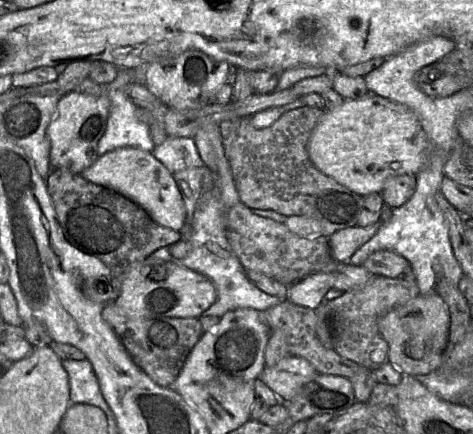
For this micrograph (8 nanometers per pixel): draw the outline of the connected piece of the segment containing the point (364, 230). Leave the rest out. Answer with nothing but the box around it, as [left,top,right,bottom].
[329,222,380,263]

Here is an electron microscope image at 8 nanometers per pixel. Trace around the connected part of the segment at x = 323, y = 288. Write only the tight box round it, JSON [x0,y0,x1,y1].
[286,272,331,310]

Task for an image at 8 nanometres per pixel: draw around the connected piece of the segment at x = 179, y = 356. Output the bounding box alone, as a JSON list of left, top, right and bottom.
[102,303,204,387]

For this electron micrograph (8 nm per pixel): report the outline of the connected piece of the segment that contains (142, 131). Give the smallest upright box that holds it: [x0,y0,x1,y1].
[98,69,156,156]

